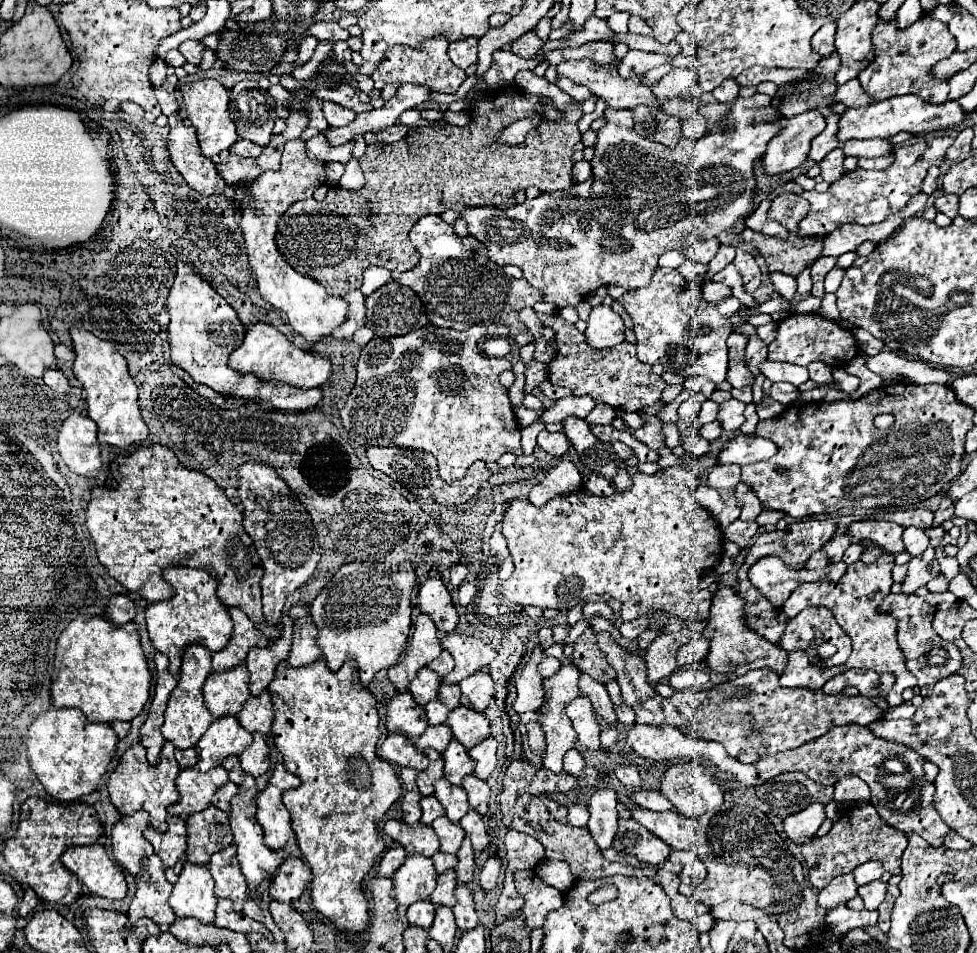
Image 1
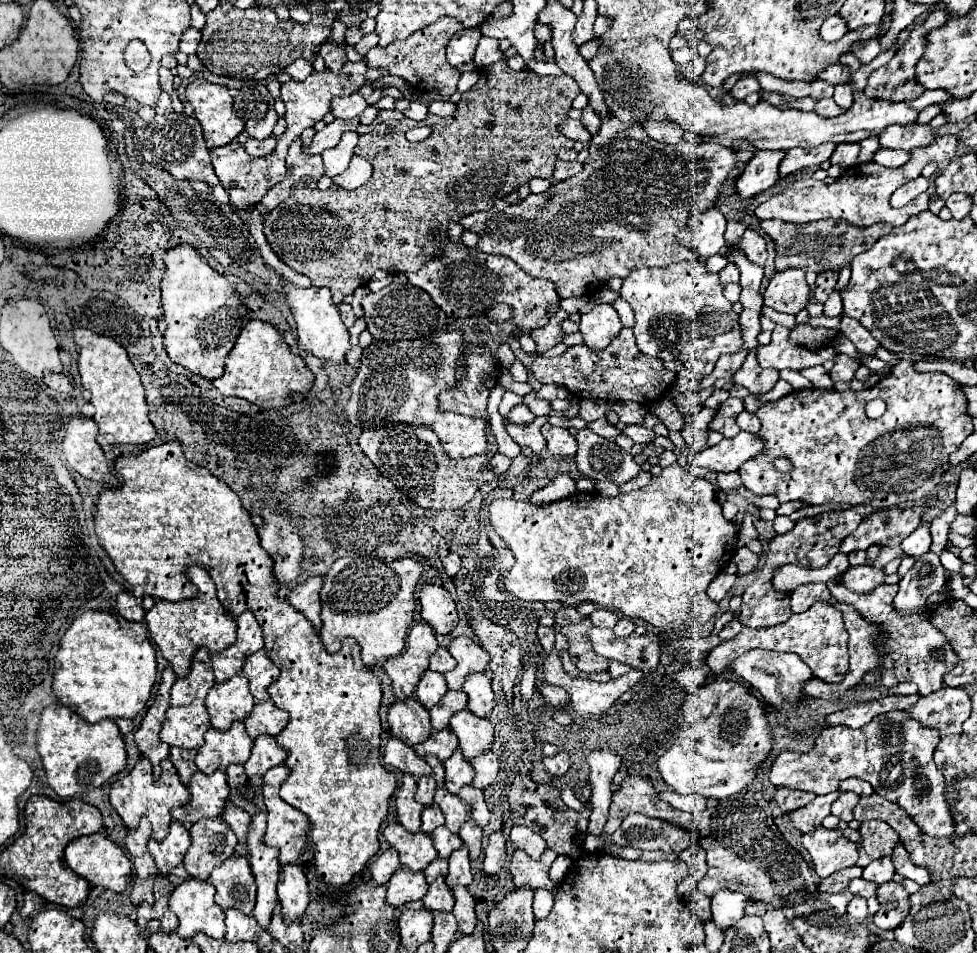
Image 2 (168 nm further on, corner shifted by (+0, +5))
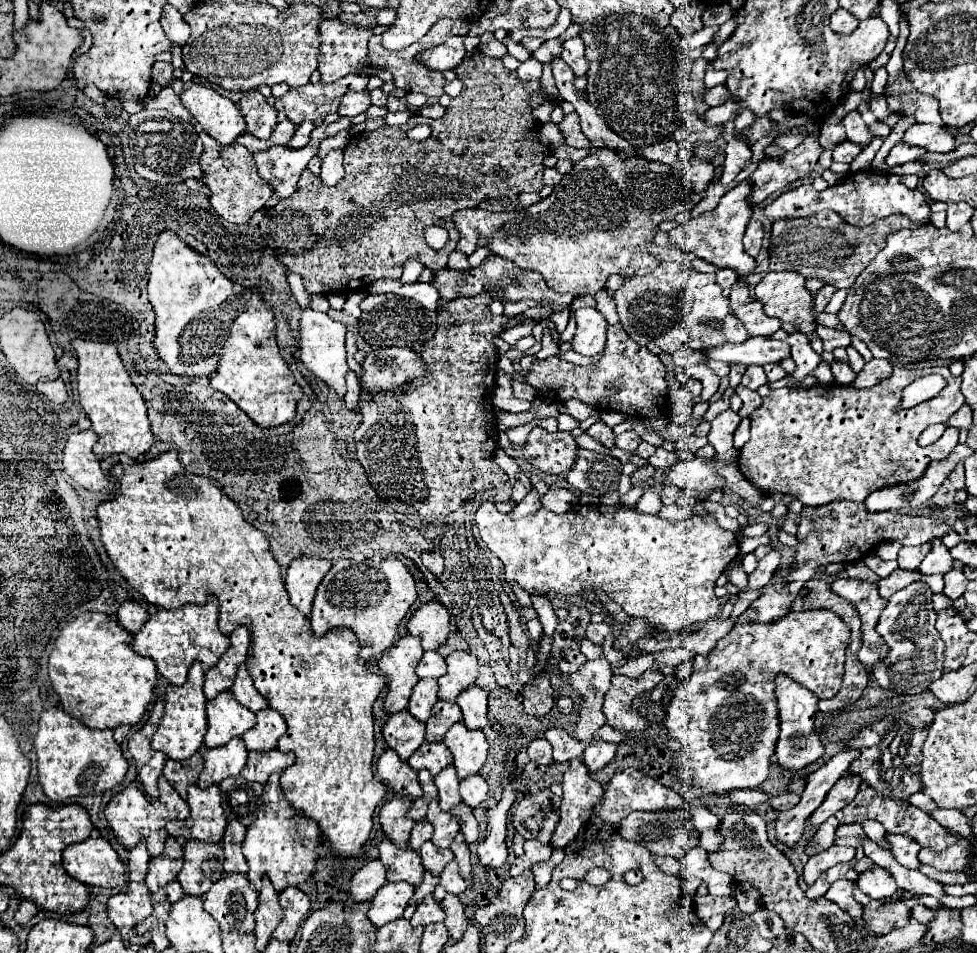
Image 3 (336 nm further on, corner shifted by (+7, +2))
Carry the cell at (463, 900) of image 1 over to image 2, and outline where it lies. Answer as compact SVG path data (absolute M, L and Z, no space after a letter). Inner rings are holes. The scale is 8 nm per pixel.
M453 886L453 896L455 896L455 906L453 906L453 914L457 918L459 930L463 934L471 934L475 928L475 900L469 894L469 890L465 886Z

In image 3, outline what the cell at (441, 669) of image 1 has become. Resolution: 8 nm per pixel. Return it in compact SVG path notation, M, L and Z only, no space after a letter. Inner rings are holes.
M426 651L416 665L416 675L418 677L442 677L446 673L446 661L438 651Z

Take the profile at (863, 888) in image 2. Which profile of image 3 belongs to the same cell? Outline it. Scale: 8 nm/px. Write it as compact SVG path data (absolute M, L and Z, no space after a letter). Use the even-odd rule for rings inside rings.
M836 881L828 891L826 891L826 899L836 903L844 913L848 913L852 919L862 915L862 905L854 901L852 897L854 891L854 883L852 881Z

